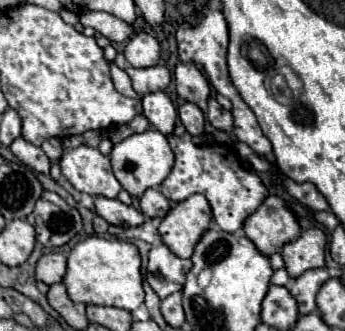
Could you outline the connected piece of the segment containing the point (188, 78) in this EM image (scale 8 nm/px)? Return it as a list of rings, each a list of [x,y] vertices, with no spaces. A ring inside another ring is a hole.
[[[178,64],[174,70],[174,84],[176,84],[176,92],[182,100],[192,102],[206,112],[210,84],[194,64]]]

